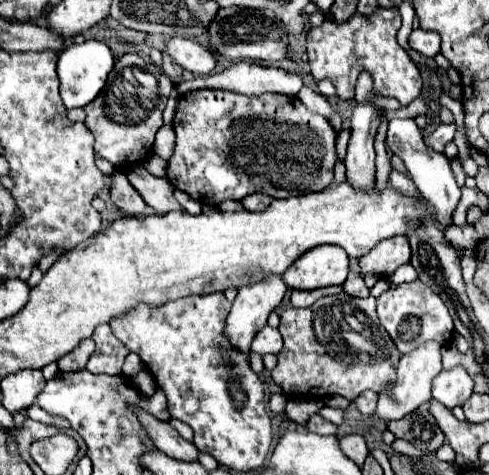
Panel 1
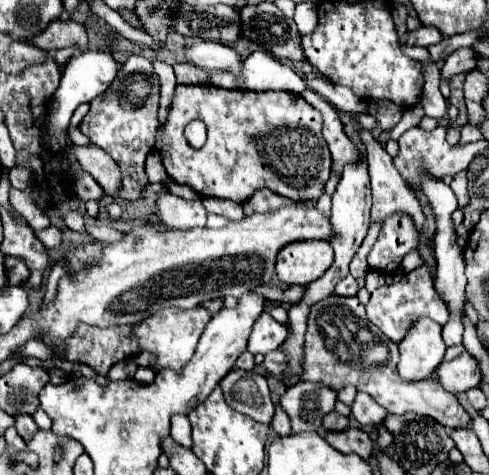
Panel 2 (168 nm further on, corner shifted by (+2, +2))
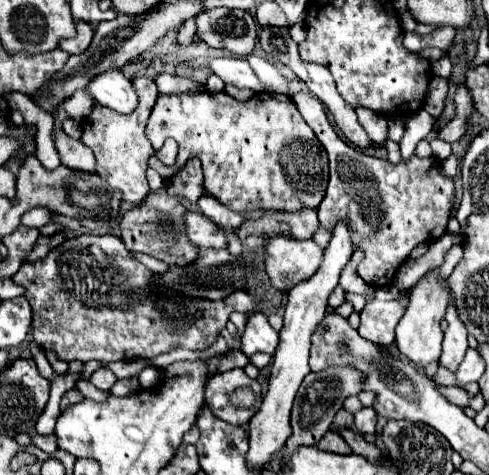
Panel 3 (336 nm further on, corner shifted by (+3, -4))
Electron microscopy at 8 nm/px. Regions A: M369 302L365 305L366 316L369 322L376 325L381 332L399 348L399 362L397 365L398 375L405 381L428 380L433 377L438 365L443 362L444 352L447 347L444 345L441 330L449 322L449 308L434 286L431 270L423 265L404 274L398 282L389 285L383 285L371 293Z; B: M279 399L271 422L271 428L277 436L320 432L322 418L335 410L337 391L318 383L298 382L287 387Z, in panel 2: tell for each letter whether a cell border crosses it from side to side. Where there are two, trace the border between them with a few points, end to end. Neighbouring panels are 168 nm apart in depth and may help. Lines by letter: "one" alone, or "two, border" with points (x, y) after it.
A: two, border (442, 327), (430, 317), (423, 316), (397, 344)
B: two, border (279, 404), (290, 420), (292, 432)

